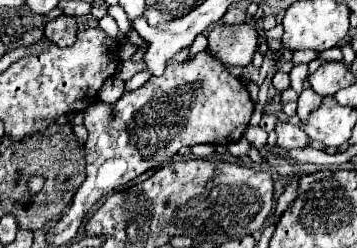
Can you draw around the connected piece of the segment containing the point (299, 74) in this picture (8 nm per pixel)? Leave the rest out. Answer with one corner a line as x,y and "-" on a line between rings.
299,64
299,66
295,66
295,68
289,72
289,76
291,76
291,88
297,90
299,94
303,92
303,82
307,80
307,74
309,74
309,70
307,70
305,64

